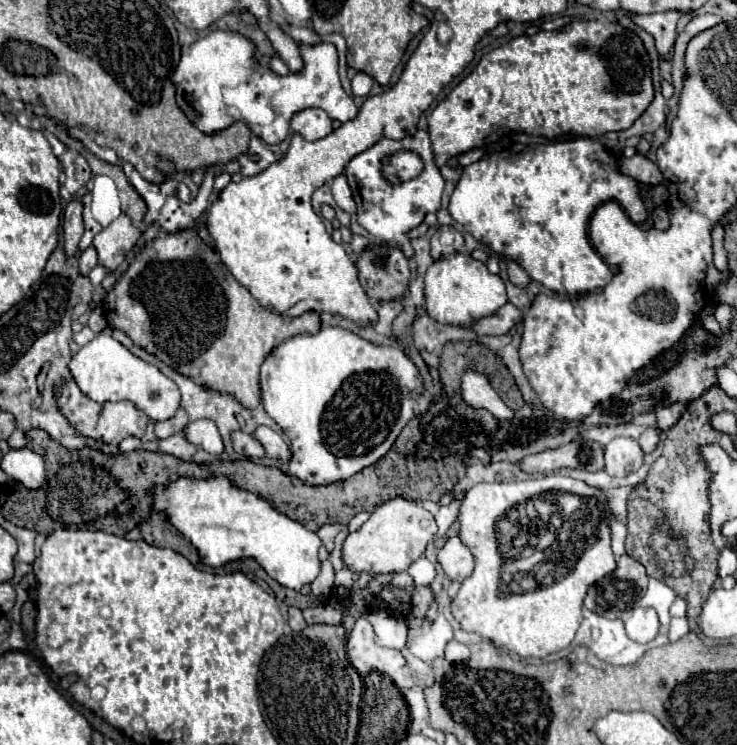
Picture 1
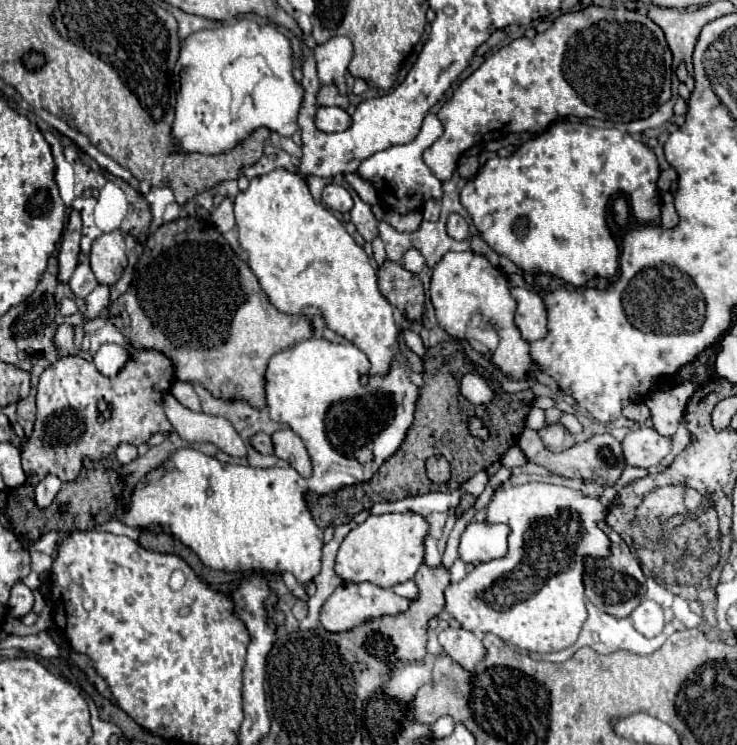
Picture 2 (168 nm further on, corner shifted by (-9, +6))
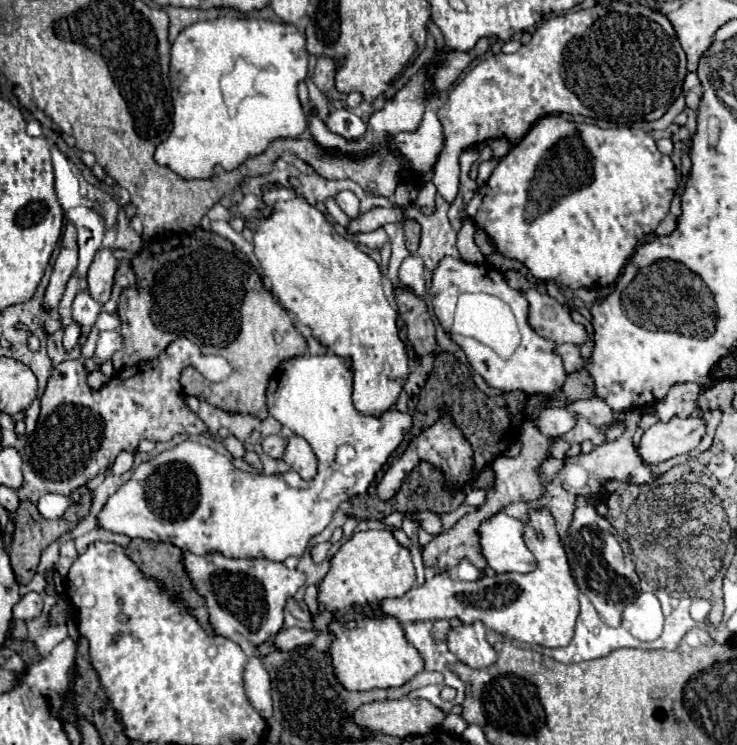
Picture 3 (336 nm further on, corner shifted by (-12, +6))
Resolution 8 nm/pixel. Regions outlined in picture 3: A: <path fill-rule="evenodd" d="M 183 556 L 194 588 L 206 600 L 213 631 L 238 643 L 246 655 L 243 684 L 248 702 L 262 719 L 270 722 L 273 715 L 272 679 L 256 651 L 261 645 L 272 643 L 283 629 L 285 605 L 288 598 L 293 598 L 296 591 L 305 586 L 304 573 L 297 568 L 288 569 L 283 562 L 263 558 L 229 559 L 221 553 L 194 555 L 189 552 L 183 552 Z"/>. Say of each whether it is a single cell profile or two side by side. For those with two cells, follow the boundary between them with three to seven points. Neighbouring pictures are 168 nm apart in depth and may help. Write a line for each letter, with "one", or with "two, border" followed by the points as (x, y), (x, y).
A: one

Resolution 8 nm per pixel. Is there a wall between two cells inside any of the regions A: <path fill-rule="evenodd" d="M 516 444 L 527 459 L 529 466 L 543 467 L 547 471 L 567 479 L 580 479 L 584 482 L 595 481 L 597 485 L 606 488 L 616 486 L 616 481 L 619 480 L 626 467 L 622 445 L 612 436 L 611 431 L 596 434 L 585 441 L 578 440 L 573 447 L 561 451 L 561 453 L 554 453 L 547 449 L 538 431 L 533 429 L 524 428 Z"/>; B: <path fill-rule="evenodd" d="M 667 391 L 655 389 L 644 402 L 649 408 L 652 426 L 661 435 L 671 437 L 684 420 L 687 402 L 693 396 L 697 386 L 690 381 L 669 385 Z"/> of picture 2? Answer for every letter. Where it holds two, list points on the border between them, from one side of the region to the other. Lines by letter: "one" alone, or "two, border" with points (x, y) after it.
A: one
B: one

